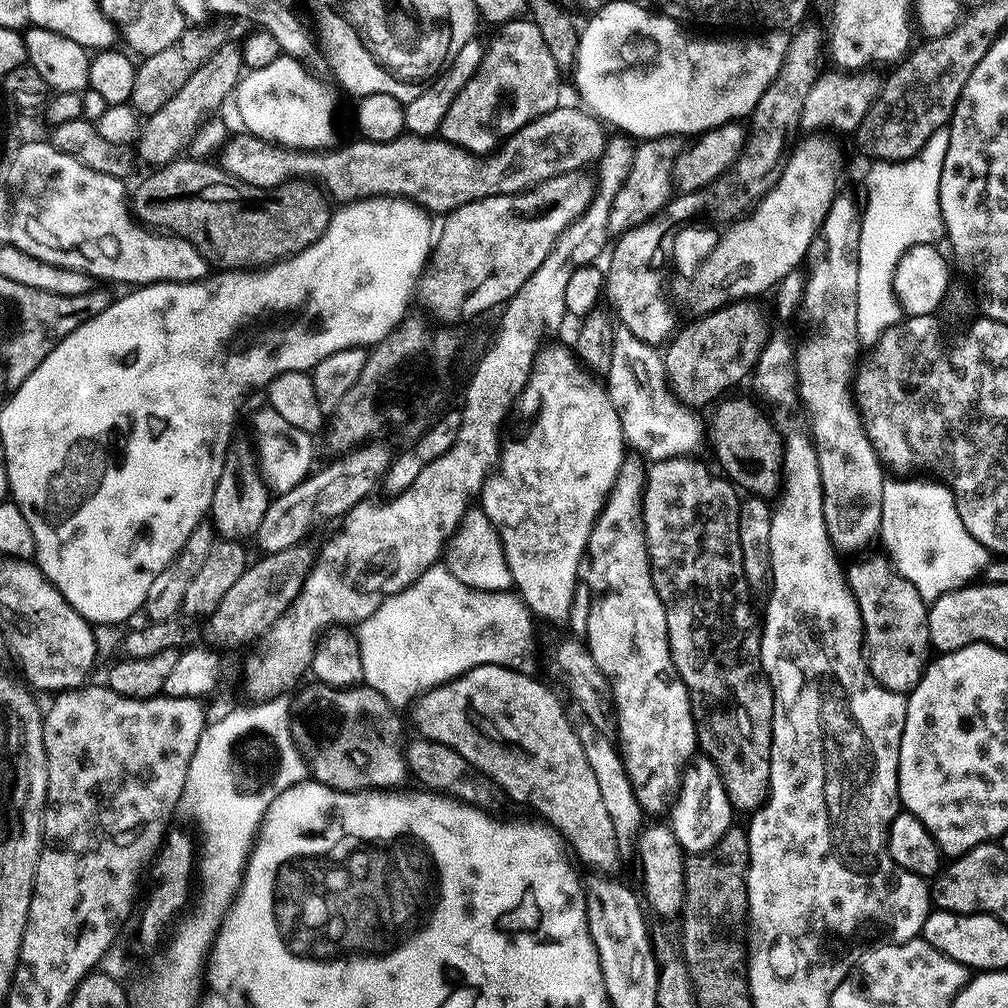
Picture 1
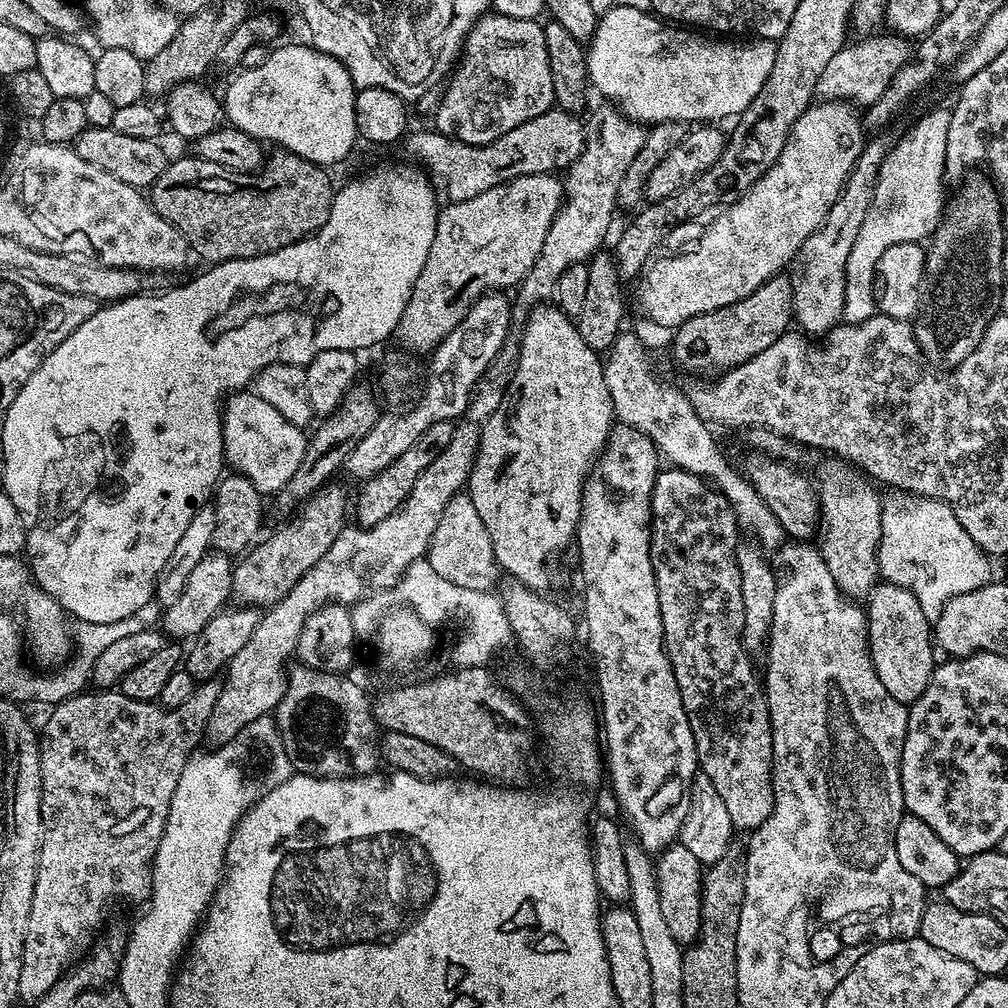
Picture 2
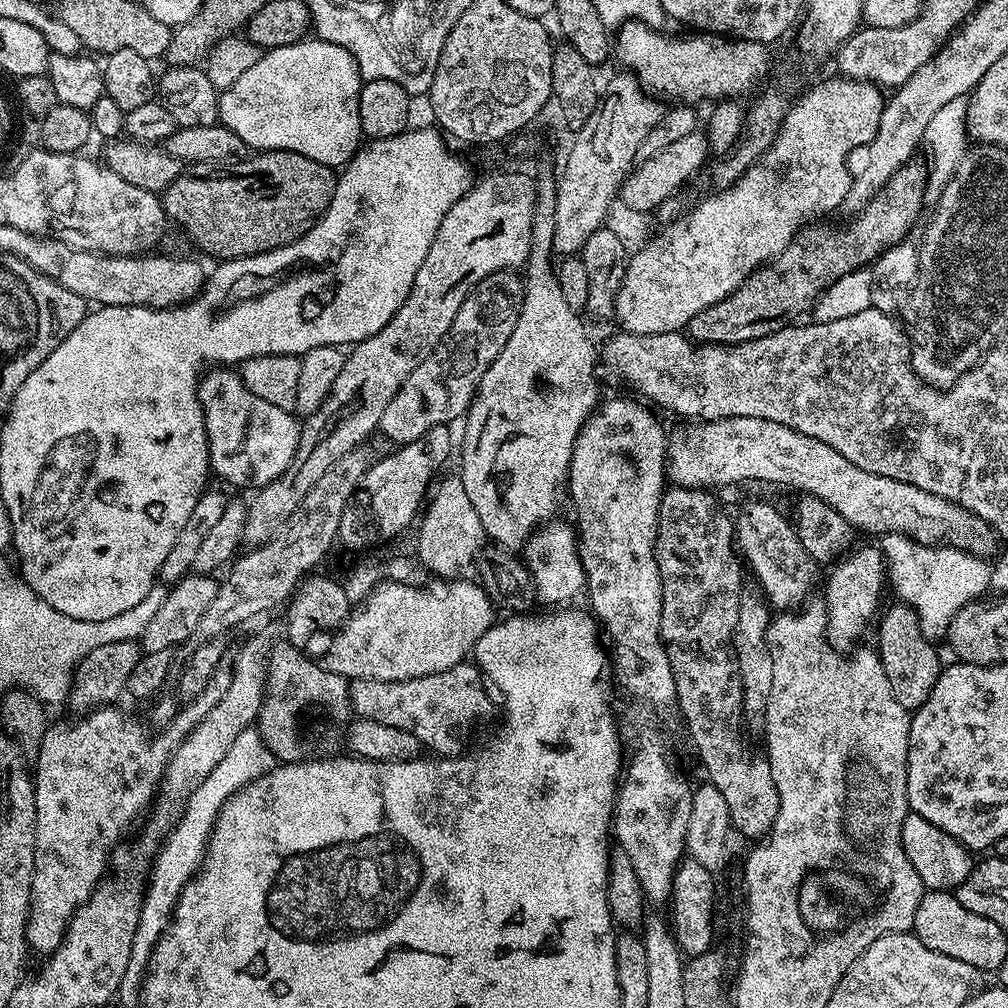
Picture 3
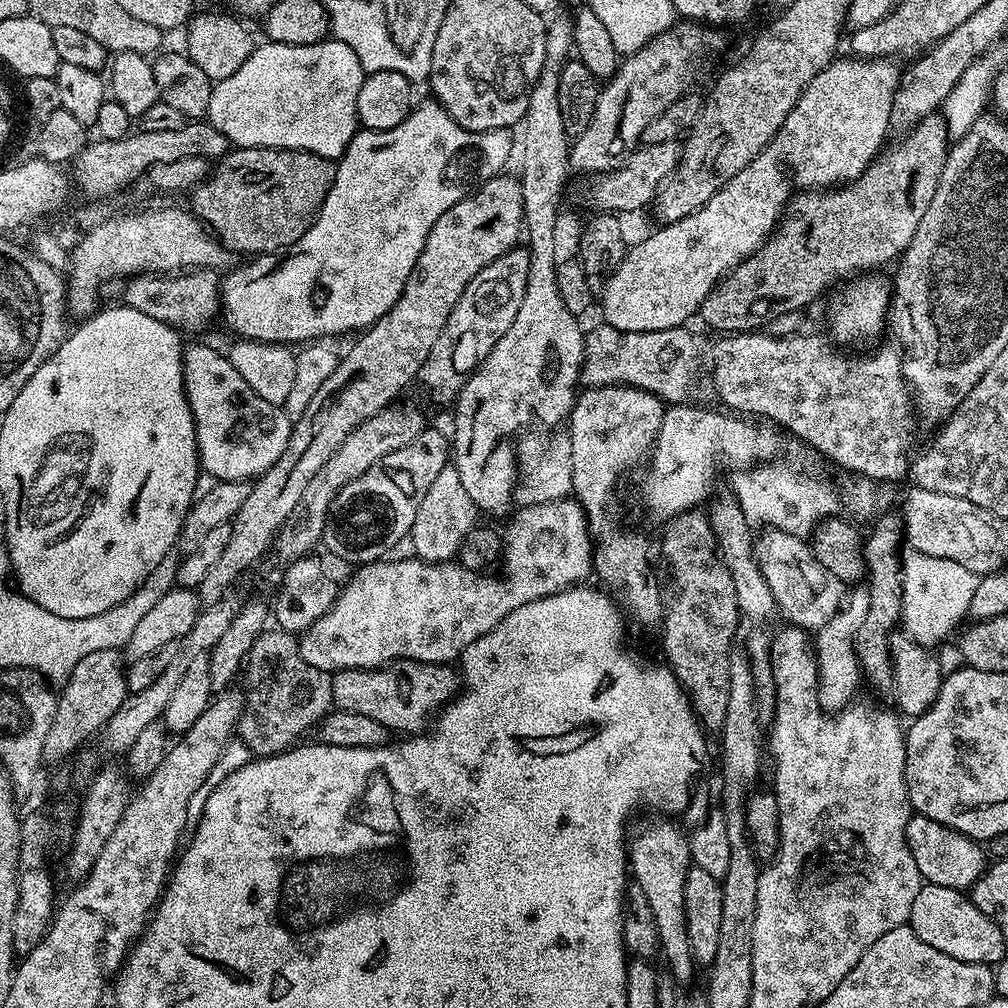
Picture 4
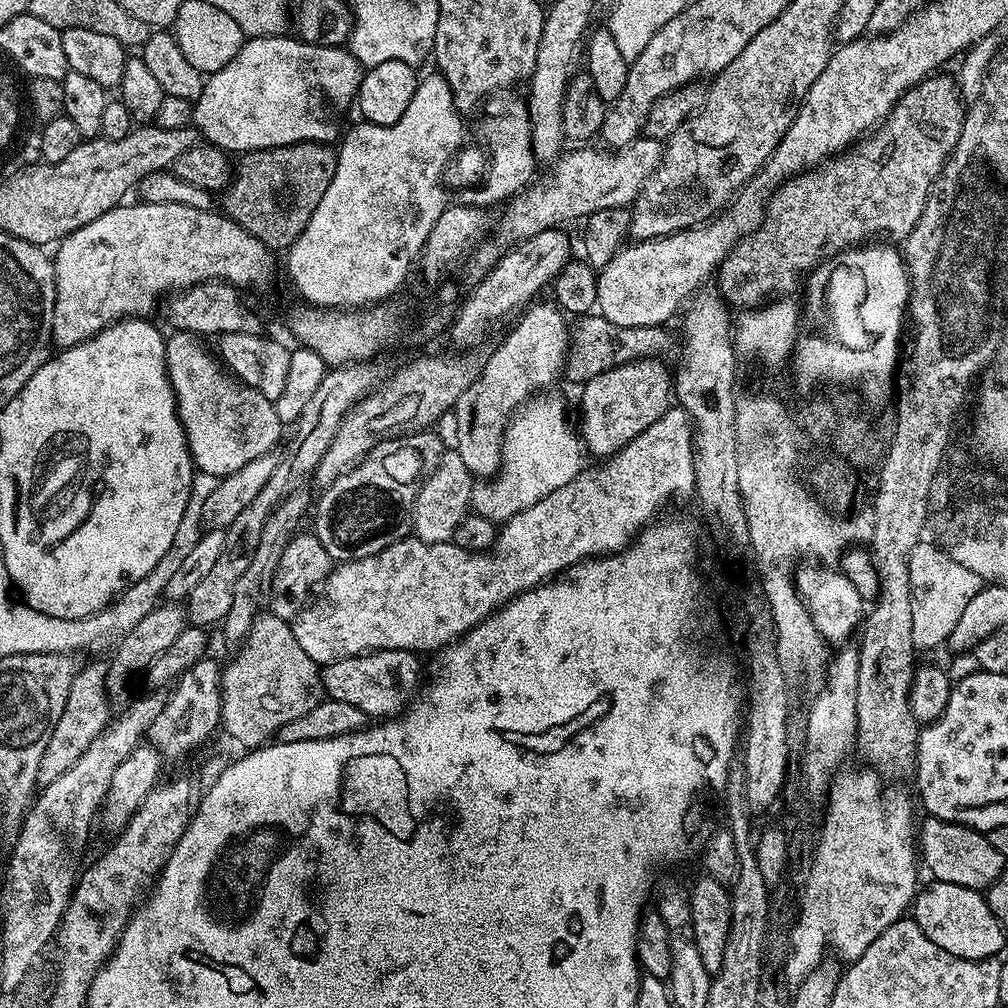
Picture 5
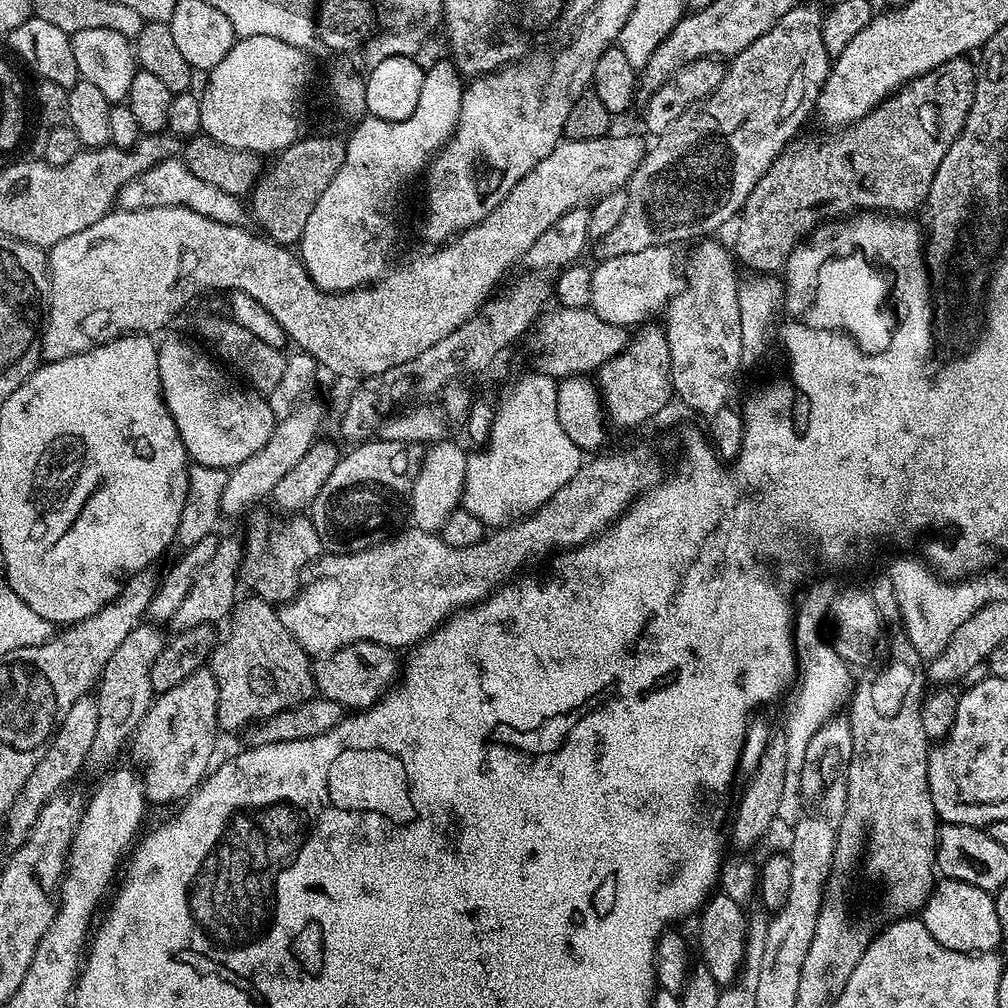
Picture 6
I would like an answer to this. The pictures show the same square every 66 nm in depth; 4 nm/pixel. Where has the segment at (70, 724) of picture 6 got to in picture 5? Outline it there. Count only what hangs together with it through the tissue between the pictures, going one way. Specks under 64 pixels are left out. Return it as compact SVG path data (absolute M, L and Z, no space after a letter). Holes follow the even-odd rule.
M96 660L93 664L81 667L77 671L74 682L70 686L70 694L66 694L66 706L62 706L62 718L58 718L58 726L54 726L54 734L46 742L46 750L42 750L42 762L38 762L37 785L43 786L54 782L54 778L66 774L82 754L86 754L86 746L102 734L102 730L113 719L113 705L108 695L108 664Z

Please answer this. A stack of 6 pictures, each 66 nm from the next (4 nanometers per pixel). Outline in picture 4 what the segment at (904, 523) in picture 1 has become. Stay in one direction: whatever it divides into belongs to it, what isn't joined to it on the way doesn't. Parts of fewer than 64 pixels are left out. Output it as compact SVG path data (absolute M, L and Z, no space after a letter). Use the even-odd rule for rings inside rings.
M915 550L903 553L902 571L904 589L900 615L903 631L922 647L935 649L935 644L942 643L952 631L955 633L961 627L960 619L968 616L970 598L974 598L974 590L978 590L980 577L966 570L966 566L958 566L958 562L934 558Z

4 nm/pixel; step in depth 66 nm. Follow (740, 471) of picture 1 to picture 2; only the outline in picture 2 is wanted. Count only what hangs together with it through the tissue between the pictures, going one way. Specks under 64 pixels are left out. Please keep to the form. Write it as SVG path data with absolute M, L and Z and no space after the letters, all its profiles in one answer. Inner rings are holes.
M752 454L756 456L748 456L744 460L744 468L742 467L742 475L753 486L754 490L762 498L762 502L766 502L766 506L770 506L770 510L774 514L774 518L778 518L778 522L785 530L785 533L793 541L808 542L813 538L812 535L817 535L818 529L821 527L822 521L820 519L820 498L817 489L804 476L799 476L790 465L784 464L783 459L773 458L767 454Z

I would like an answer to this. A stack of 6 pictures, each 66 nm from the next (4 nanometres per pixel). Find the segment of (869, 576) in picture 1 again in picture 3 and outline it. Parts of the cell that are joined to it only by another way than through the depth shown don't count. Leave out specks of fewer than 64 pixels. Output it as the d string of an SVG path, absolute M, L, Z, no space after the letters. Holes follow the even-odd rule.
M895 603L879 613L880 629L876 632L874 648L880 654L882 670L886 672L894 698L898 698L903 708L915 710L926 702L926 698L930 698L930 690L934 690L934 682L938 682L940 677L942 663L936 653L937 645L922 634L918 614L906 603Z

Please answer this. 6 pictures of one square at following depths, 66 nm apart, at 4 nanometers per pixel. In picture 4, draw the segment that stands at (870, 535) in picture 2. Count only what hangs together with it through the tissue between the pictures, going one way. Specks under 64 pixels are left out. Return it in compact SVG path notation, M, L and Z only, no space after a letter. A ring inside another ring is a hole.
M849 587L840 602L840 610L833 614L825 628L819 629L817 636L820 637L815 637L816 664L820 669L818 698L821 708L829 714L835 714L853 703L855 696L852 695L860 684L860 676L862 680L860 659L856 657L856 639L862 622L866 622L866 610L870 610L870 594L867 587Z

